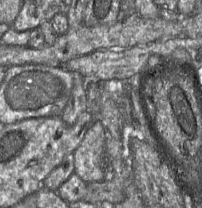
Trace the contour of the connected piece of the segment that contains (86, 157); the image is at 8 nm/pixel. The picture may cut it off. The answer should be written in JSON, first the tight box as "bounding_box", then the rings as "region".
{"bounding_box":[74,120,105,184],"region":[[[100,120],[92,123],[74,151],[74,172],[86,184],[105,179],[105,130]]]}

